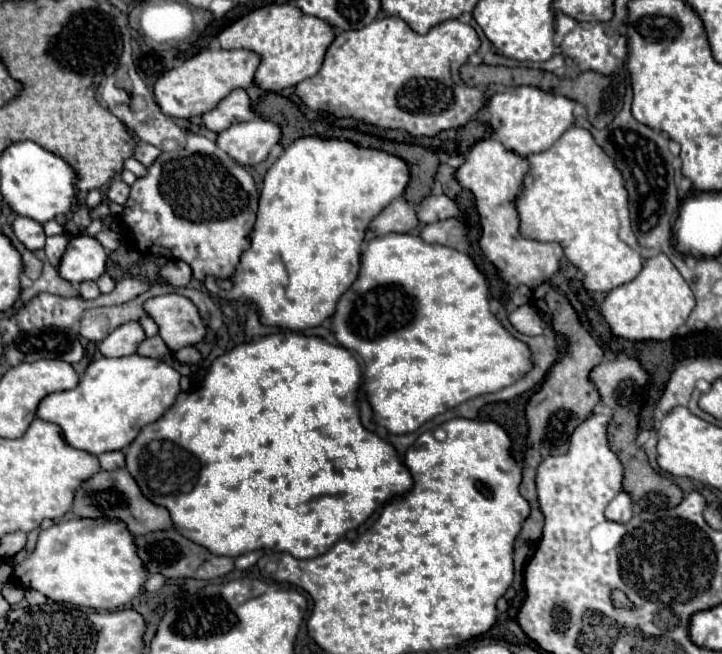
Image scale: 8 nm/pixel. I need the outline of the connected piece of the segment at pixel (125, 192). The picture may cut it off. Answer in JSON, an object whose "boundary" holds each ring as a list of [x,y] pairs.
{"boundary":[[[113,179],[111,187],[107,191],[107,199],[117,205],[125,205],[127,197],[129,197],[129,185],[125,185],[121,179]]]}

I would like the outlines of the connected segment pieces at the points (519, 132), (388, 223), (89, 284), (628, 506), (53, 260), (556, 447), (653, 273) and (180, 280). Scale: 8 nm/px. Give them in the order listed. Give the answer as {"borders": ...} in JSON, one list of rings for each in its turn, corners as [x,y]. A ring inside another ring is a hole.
{"borders":[[[[513,87],[503,93],[497,93],[489,99],[489,125],[495,131],[495,137],[505,143],[509,151],[519,155],[531,155],[547,151],[569,127],[575,123],[573,115],[575,101],[557,93],[543,91],[539,87]]],[[[399,197],[393,203],[389,203],[369,225],[371,231],[375,231],[377,235],[387,235],[387,233],[409,233],[413,229],[417,229],[419,217],[415,207],[405,199]]],[[[83,281],[81,287],[79,287],[79,291],[81,291],[81,297],[89,299],[89,301],[93,301],[93,299],[97,299],[101,295],[101,291],[99,291],[99,287],[97,287],[95,281]]],[[[627,491],[617,493],[605,509],[605,517],[611,521],[617,521],[617,523],[629,521],[631,515],[633,515],[633,501],[631,501],[631,493],[627,493]]],[[[63,233],[63,235],[55,235],[55,237],[47,237],[47,243],[45,243],[45,253],[47,253],[47,261],[53,265],[53,267],[59,267],[59,261],[65,253],[65,247],[69,243],[69,237]]],[[[541,283],[533,291],[533,305],[539,307],[541,311],[551,311],[553,315],[553,329],[557,333],[563,333],[569,339],[569,349],[563,359],[559,359],[539,393],[531,397],[527,403],[527,423],[529,423],[529,437],[527,437],[527,455],[523,463],[523,481],[521,481],[521,495],[531,503],[531,515],[525,521],[521,529],[521,537],[529,541],[537,541],[543,533],[543,513],[537,505],[537,483],[535,483],[535,473],[539,463],[545,459],[545,455],[565,455],[569,451],[569,437],[573,431],[581,425],[581,421],[589,419],[595,407],[601,403],[601,395],[597,387],[591,383],[589,373],[601,363],[603,359],[603,349],[597,345],[597,341],[589,335],[589,331],[583,327],[575,307],[569,303],[569,299],[561,293],[557,293],[549,283]]],[[[665,253],[647,259],[643,271],[629,283],[615,287],[601,303],[601,313],[617,337],[645,341],[671,339],[695,309],[695,295]]],[[[179,259],[167,261],[159,273],[161,273],[161,277],[165,277],[169,283],[173,283],[177,287],[185,287],[193,279],[193,269],[185,261],[179,261]]]]}

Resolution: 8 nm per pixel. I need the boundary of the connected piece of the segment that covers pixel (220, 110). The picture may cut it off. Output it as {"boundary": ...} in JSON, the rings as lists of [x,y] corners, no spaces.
{"boundary":[[[235,89],[213,111],[203,115],[203,125],[211,131],[221,133],[221,131],[229,129],[233,123],[251,121],[255,117],[259,117],[259,115],[251,109],[251,101],[249,101],[249,95],[245,93],[245,89]]]}

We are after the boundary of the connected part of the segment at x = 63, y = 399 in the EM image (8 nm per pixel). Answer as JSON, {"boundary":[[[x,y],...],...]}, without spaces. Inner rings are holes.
{"boundary":[[[103,357],[93,361],[79,385],[71,391],[47,395],[37,409],[37,417],[57,423],[71,447],[101,455],[121,451],[141,433],[141,427],[157,421],[177,399],[181,375],[165,361],[141,357]]]}

